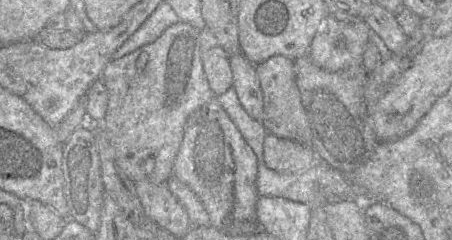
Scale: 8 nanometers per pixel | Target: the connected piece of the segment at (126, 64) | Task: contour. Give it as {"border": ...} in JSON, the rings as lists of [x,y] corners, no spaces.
{"border":[[[178,21],[169,26],[159,38],[122,58],[110,60],[100,80],[108,93],[108,106],[103,127],[115,149],[119,169],[134,183],[148,181],[166,184],[174,171],[184,127],[189,115],[216,98],[204,72],[200,52],[200,30]]]}

